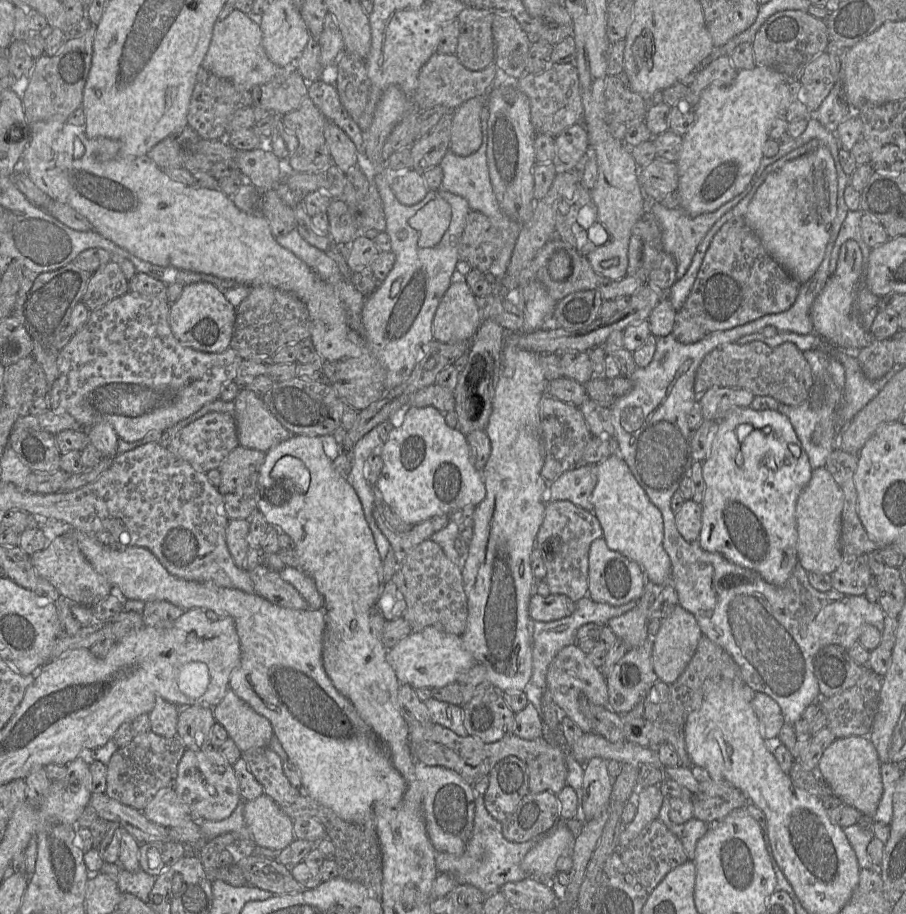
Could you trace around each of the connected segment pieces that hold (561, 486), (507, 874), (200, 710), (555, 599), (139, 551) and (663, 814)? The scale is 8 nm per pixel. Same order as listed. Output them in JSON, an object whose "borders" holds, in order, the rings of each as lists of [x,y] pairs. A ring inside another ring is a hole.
{"borders":[[[[597,464],[575,466],[547,485],[545,504],[567,500],[593,511],[591,494],[597,484]]],[[[475,794],[475,815],[472,835],[461,856],[447,852],[436,852],[435,864],[438,873],[451,874],[457,885],[469,884],[478,888],[486,897],[500,892],[500,888],[508,882],[517,882],[527,877],[521,863],[527,852],[541,837],[523,843],[510,842],[502,834],[501,822],[493,818],[487,811],[484,799]]],[[[193,705],[179,710],[177,737],[186,749],[201,750],[209,745],[209,737],[215,718],[213,707]]],[[[534,593],[530,598],[528,611],[530,619],[549,622],[570,616],[575,608],[575,602],[563,594],[541,596]]],[[[69,529],[69,532],[76,540],[80,551],[88,560],[88,562],[99,574],[101,574],[108,580],[108,582],[112,585],[114,592],[116,592],[122,599],[141,600],[143,602],[167,601],[181,608],[183,611],[190,610],[192,608],[201,608],[205,610],[210,610],[218,616],[228,616],[233,619],[240,642],[241,655],[238,666],[233,670],[233,672],[230,675],[228,689],[231,689],[241,700],[247,703],[255,712],[264,716],[271,723],[271,726],[273,728],[273,734],[277,737],[283,749],[287,753],[288,760],[293,764],[293,766],[300,775],[302,782],[302,791],[304,793],[308,794],[316,801],[332,809],[342,819],[362,824],[364,826],[373,826],[374,829],[376,819],[382,812],[385,812],[386,810],[394,810],[400,806],[403,799],[403,795],[406,790],[405,779],[393,766],[387,747],[380,741],[380,739],[371,729],[371,727],[368,726],[361,719],[353,704],[335,688],[324,669],[322,660],[322,649],[326,620],[323,608],[317,610],[295,610],[283,608],[270,603],[269,601],[255,593],[248,594],[238,589],[222,588],[209,583],[200,583],[180,579],[169,574],[167,570],[158,561],[158,559],[146,548],[131,546],[124,549],[116,549],[111,547],[110,545],[101,544],[95,538],[79,530]]],[[[665,794],[658,819],[660,819],[668,827],[668,829],[680,839],[688,860],[693,860],[696,851],[696,844],[708,831],[710,825],[695,818],[692,818],[683,824],[673,823],[669,818],[669,799],[670,796]]]]}

